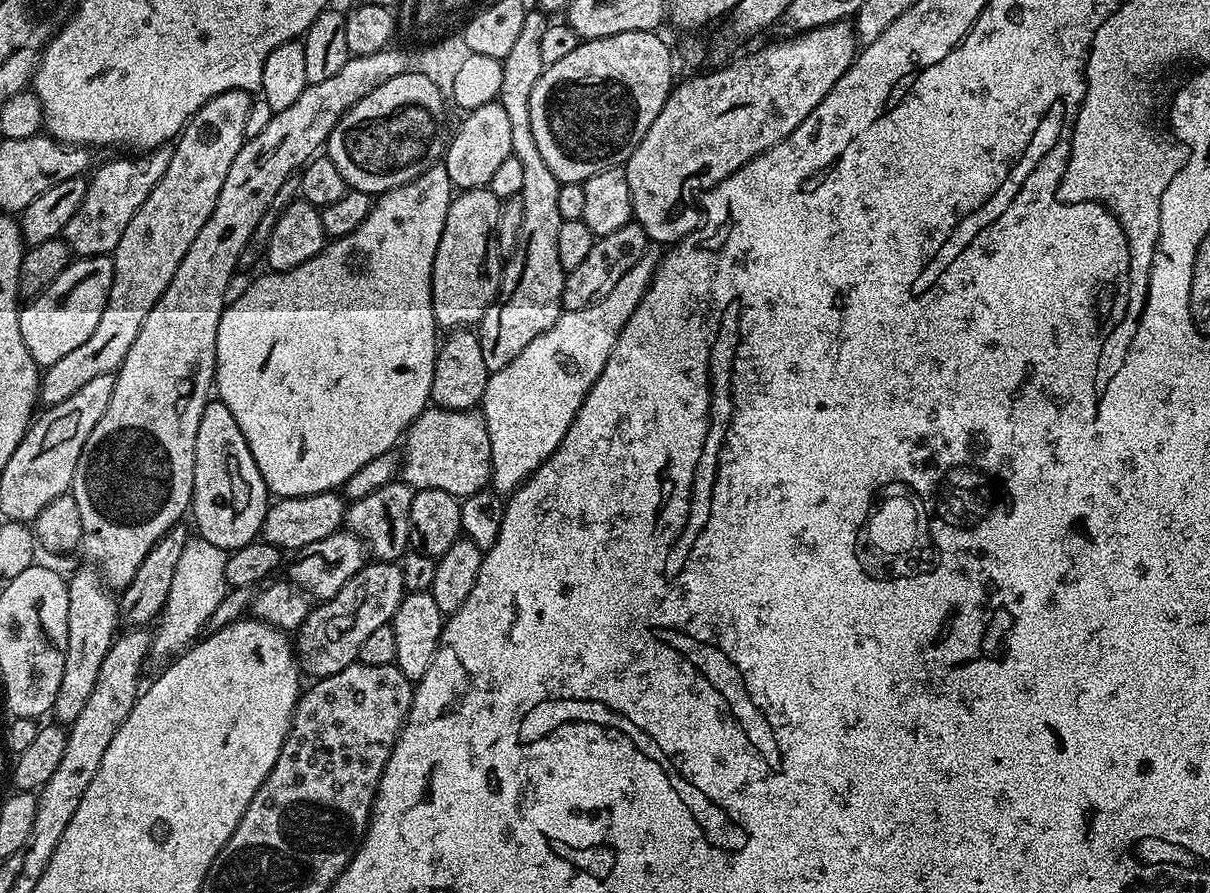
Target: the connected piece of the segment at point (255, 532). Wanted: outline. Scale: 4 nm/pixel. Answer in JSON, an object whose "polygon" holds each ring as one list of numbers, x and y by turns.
{"polygon":[[219,398,209,399,206,410,202,410,202,422,198,422,198,438,194,438,194,490,192,491,192,506,190,509,191,519,196,519,196,528,199,539,214,542,214,546,225,550,235,550,253,543,259,537,260,527,266,518,270,507,270,493,266,482,262,478,262,474,258,470,258,466,254,462,254,454,250,454,250,446,246,442,246,438,242,438,242,430,238,430,238,422,234,422,234,414,230,414,230,410,226,410,224,403]]}

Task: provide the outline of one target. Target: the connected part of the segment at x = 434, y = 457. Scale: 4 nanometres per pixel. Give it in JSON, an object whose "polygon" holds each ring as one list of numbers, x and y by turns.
{"polygon":[[435,406,425,408,402,437,399,475,404,483,409,484,414,490,422,488,446,490,446,494,457,498,485,491,492,478,492,459,490,458,490,434,486,430,483,411,459,412]]}

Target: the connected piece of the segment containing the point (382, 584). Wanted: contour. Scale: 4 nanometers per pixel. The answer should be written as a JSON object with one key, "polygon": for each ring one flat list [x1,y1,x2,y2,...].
{"polygon":[[369,562,334,598,317,603,309,612,302,626,294,633,294,651,298,663,312,678,338,674,346,666,360,659,362,642,378,626,391,624,392,616,398,610,406,595,404,575,396,562]]}

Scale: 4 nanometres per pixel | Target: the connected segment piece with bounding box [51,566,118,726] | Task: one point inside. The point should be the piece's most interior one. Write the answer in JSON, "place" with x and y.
{"place":[92,617]}

